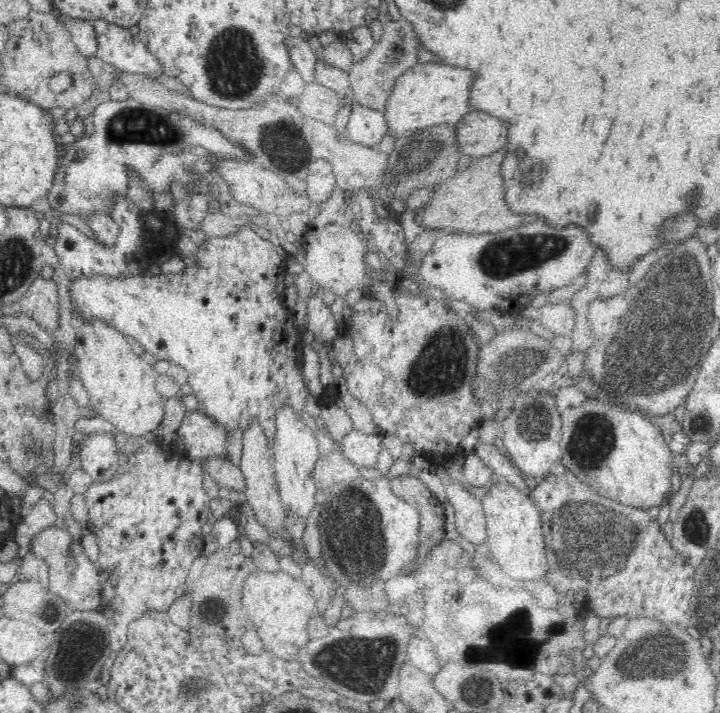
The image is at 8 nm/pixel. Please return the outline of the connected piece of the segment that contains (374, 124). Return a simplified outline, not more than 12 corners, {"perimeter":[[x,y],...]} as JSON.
{"perimeter":[[352,102],[348,138],[372,146],[387,135],[382,111]]}

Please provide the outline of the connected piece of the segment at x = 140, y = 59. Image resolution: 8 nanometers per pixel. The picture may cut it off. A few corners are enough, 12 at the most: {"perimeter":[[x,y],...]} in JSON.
{"perimeter":[[92,19],[96,55],[123,75],[155,79],[162,63],[137,35]]}

